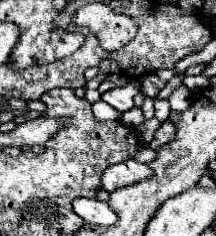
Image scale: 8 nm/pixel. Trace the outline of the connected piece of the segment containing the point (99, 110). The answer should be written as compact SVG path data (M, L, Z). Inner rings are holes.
M98 100L96 104L92 104L92 112L94 112L94 118L98 122L104 122L104 120L120 120L120 112L116 108L112 108L110 104L106 104L104 100Z

